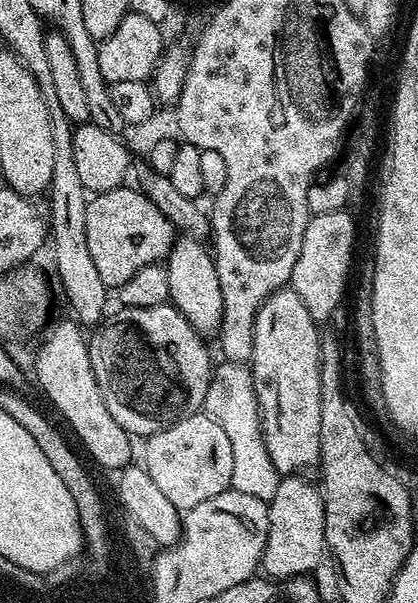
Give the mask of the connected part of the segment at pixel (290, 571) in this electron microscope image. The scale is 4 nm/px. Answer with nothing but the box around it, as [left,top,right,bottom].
[262,475,326,579]

